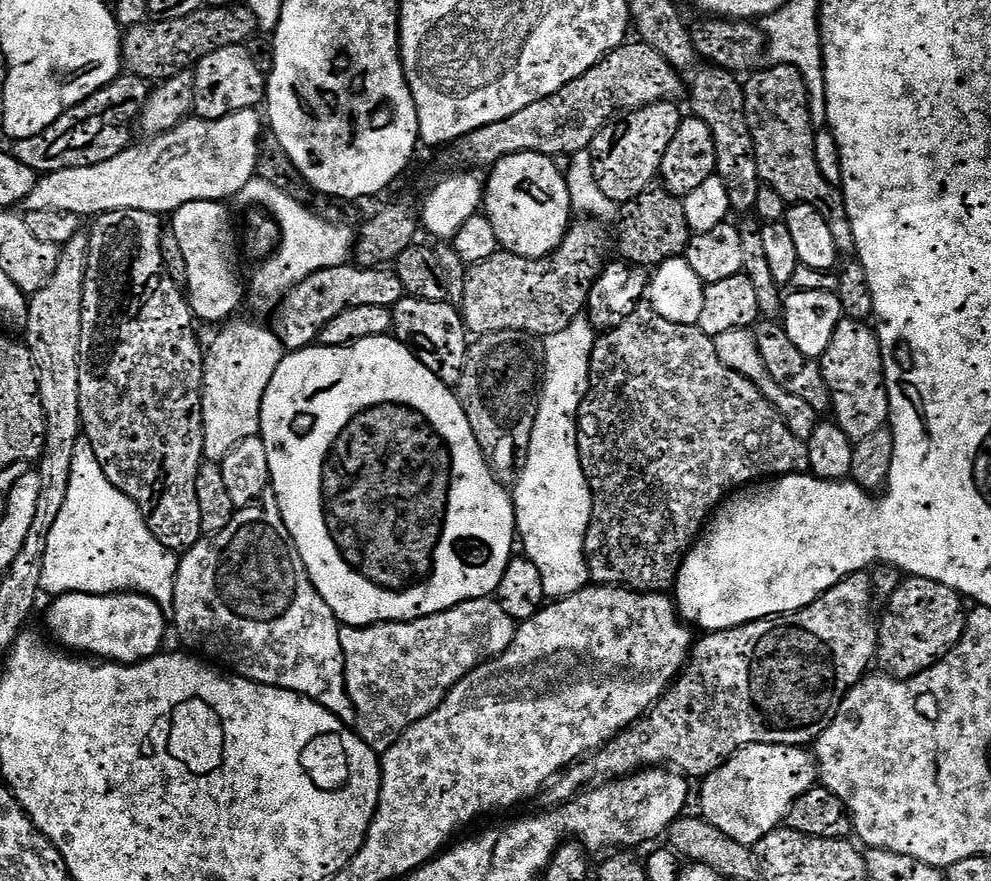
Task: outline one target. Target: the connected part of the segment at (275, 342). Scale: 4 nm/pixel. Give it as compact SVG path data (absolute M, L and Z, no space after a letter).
M236 324L216 336L212 345L207 345L205 367L207 369L207 393L202 398L204 419L204 460L223 461L224 455L246 438L260 435L260 411L262 398L274 378L274 370L284 361L286 349L271 327L260 324Z

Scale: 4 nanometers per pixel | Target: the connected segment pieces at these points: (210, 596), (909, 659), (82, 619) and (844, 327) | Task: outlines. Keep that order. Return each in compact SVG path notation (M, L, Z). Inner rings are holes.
M265 494L259 501L250 508L241 508L235 513L236 517L225 526L221 532L216 532L212 537L202 538L195 546L187 549L180 556L180 565L176 571L176 581L174 582L174 602L172 603L171 619L176 619L176 632L180 635L180 640L185 644L187 651L192 654L199 654L225 669L231 670L235 675L244 677L245 680L252 680L255 684L265 684L275 688L285 688L296 693L297 697L308 698L311 692L317 692L324 696L328 692L328 687L332 684L332 679L343 677L344 655L342 654L342 642L340 641L341 623L335 614L326 606L326 602L318 594L316 587L310 582L306 566L294 546L291 534L286 530L282 510L278 510L276 497Z
M921 576L905 579L900 589L887 601L888 613L878 624L876 660L887 675L908 680L925 672L962 638L966 623L965 601L960 593Z
M71 592L55 597L51 603L48 608L48 636L55 641L60 632L88 632L88 651L85 657L118 664L138 664L161 651L166 613L148 596L95 596Z
M845 318L840 321L826 354L819 359L826 386L832 395L831 415L834 423L846 430L853 442L870 438L888 424L888 391L884 385L884 359L880 338L868 326L857 327Z

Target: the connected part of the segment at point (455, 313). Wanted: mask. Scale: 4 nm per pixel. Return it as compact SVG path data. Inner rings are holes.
M405 295L392 309L392 326L397 340L401 340L421 362L444 384L459 385L464 374L464 363L468 361L470 347L469 329L464 326L463 315L452 302L419 300Z

